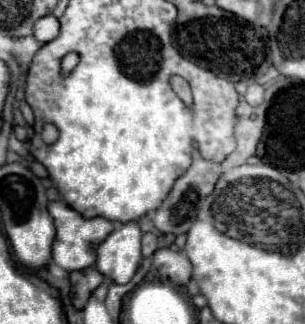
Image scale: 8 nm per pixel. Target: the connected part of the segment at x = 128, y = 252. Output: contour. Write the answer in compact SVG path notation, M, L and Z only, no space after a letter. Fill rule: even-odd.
M135 221L117 225L117 229L99 245L97 269L113 279L113 283L129 283L143 259L141 237L143 231Z

